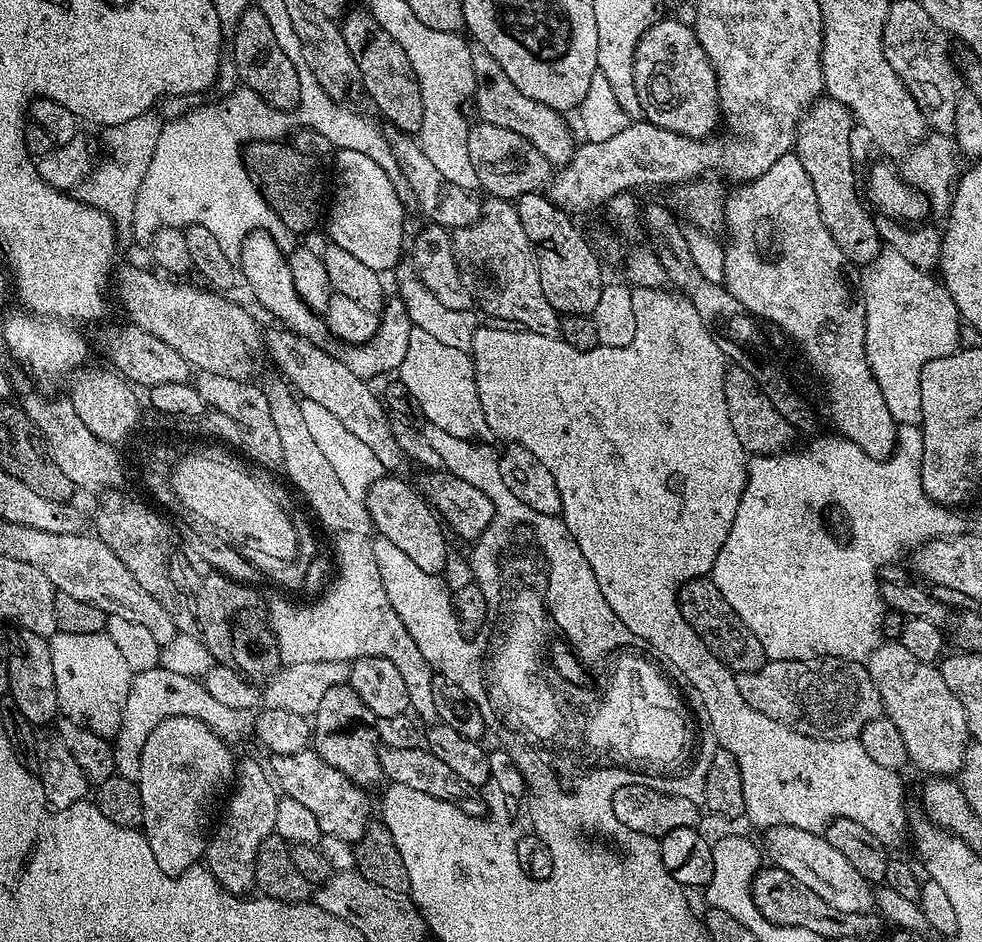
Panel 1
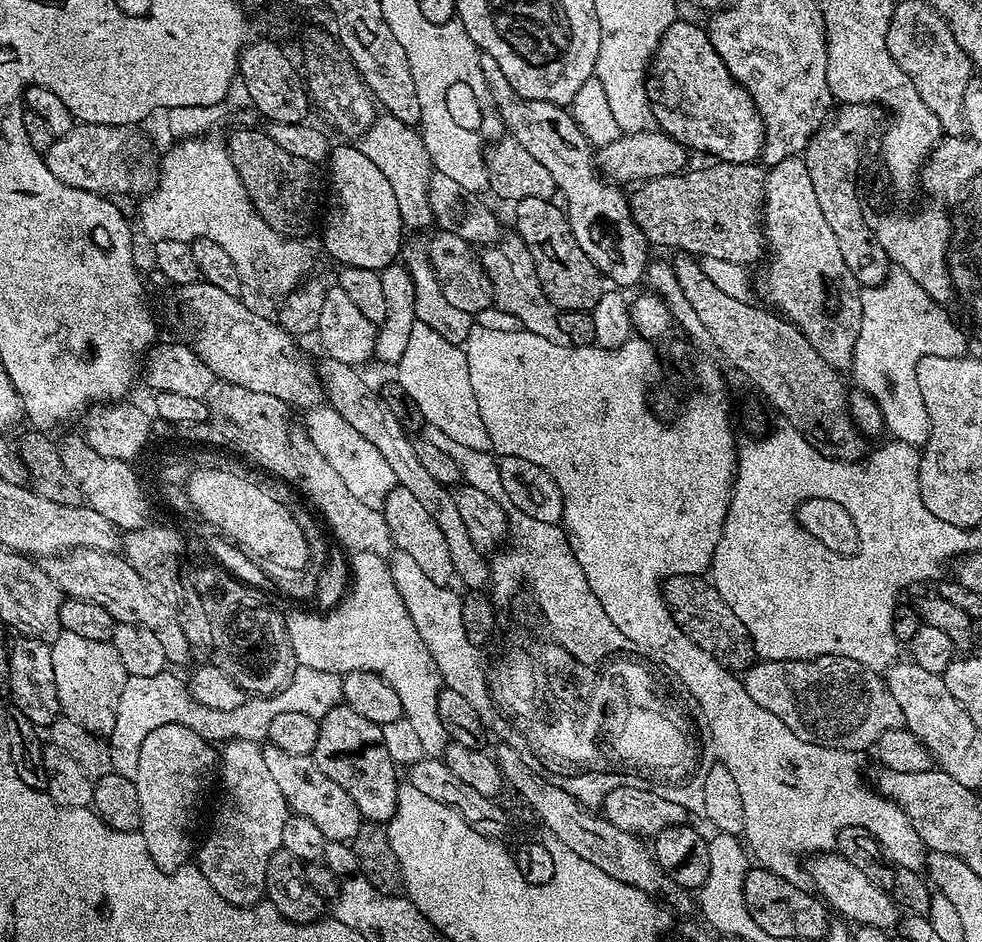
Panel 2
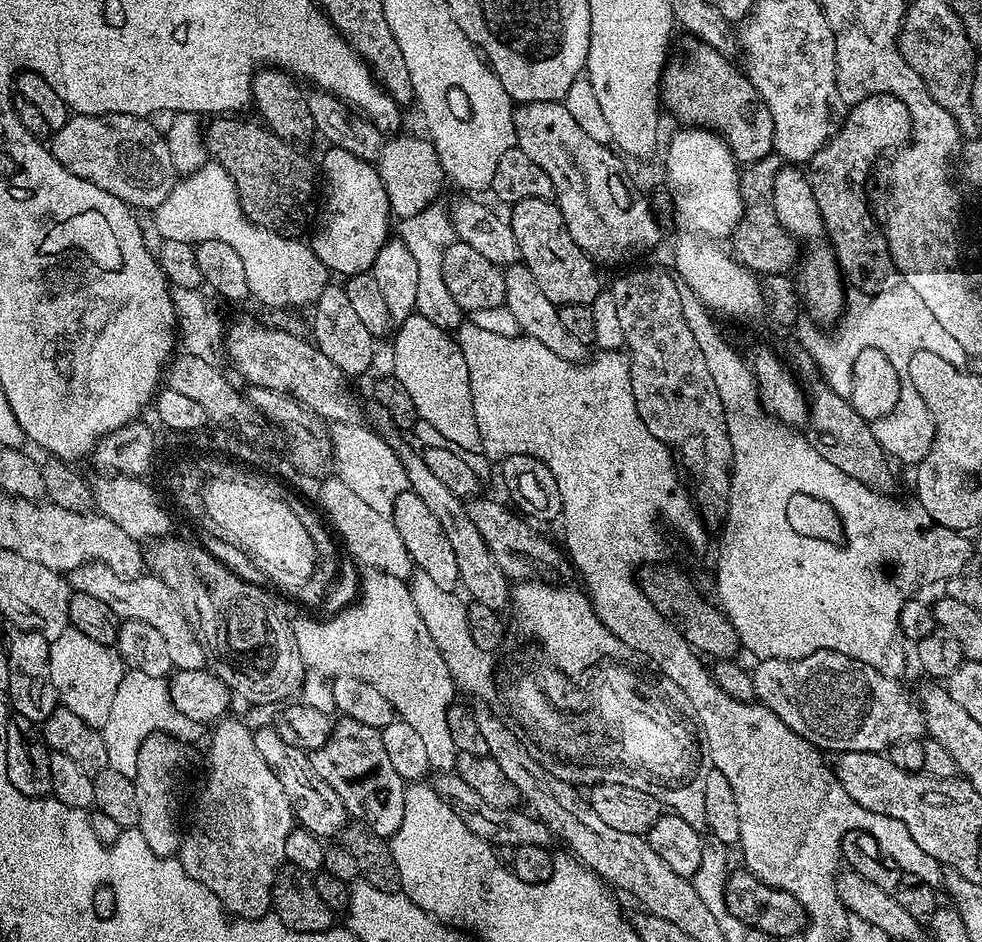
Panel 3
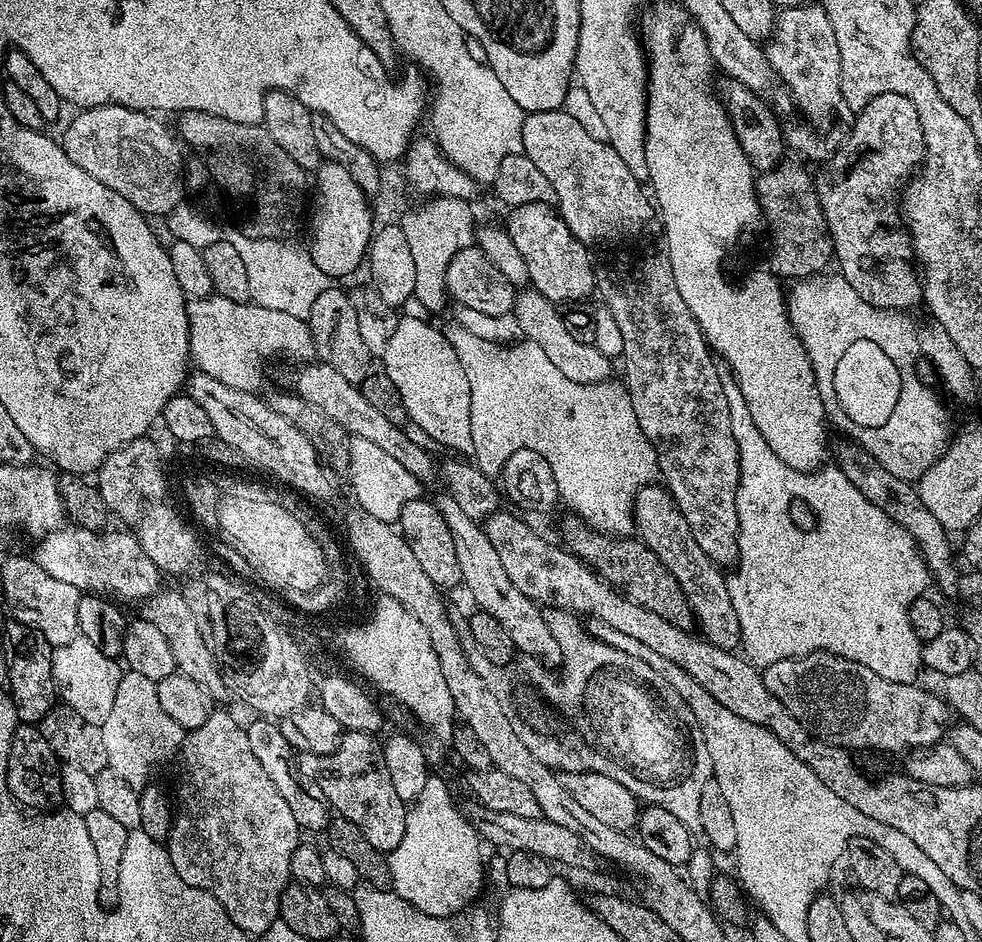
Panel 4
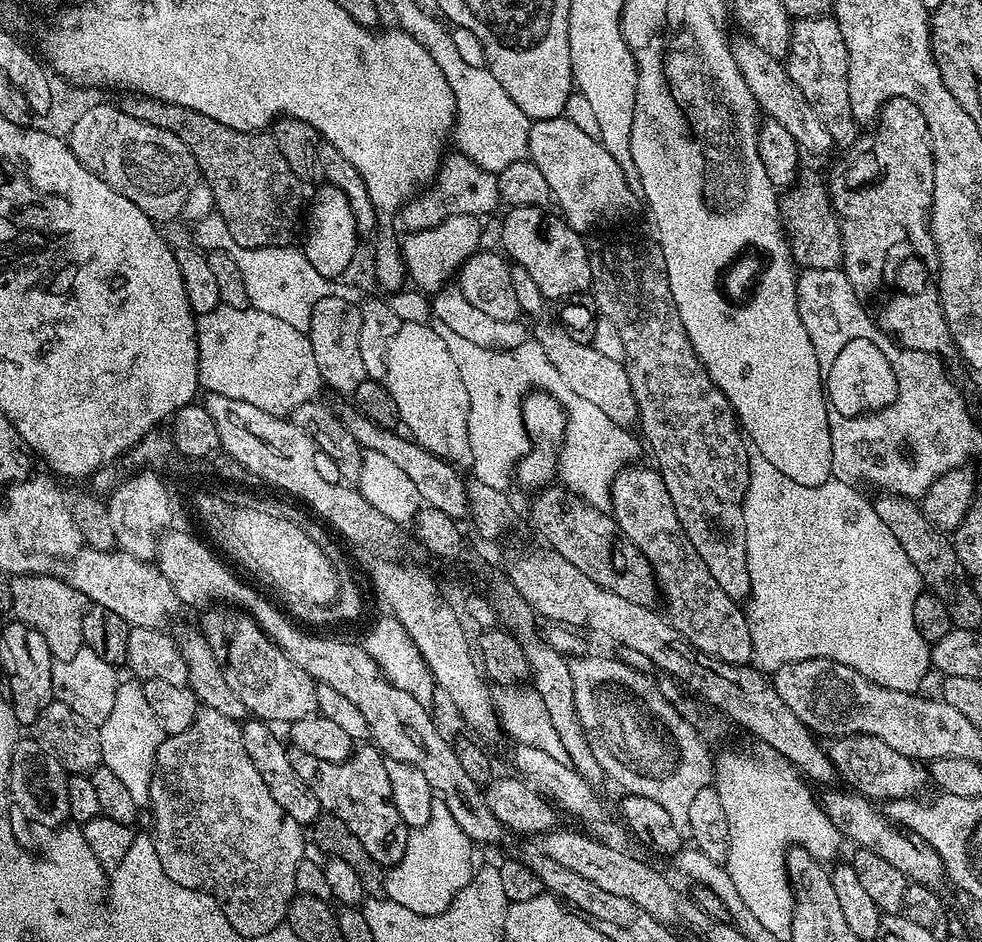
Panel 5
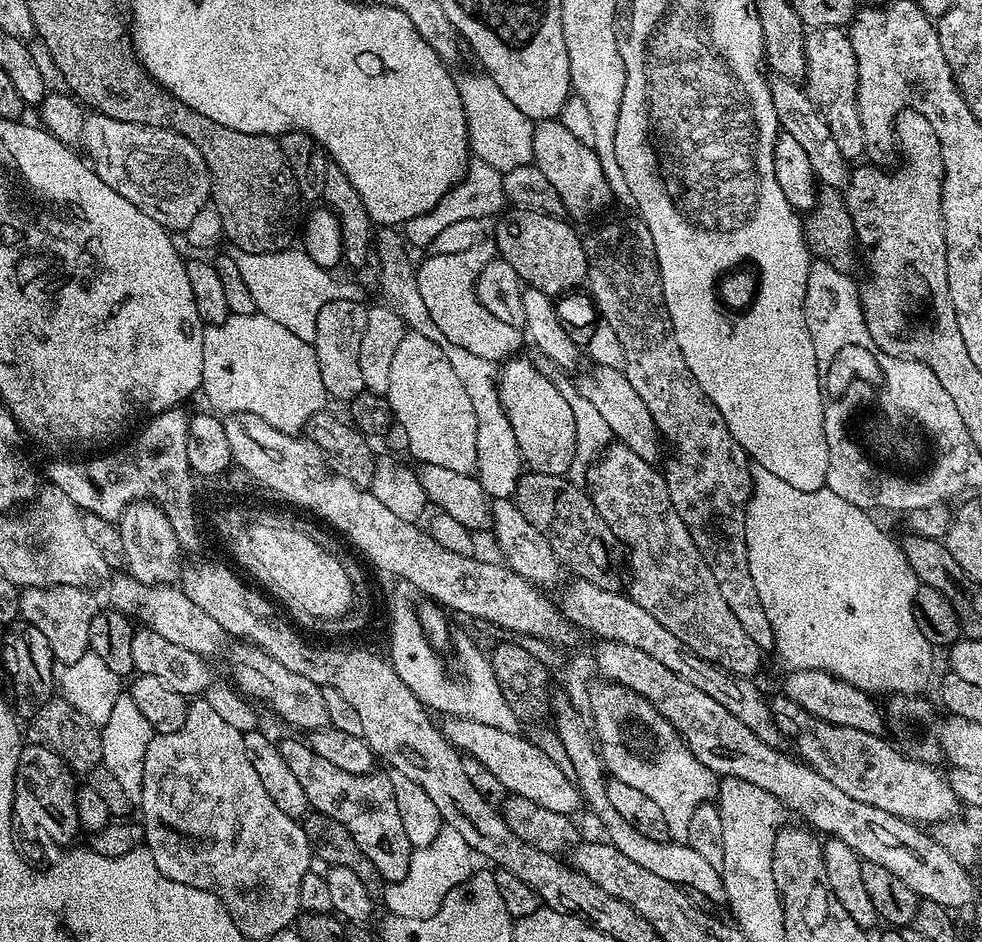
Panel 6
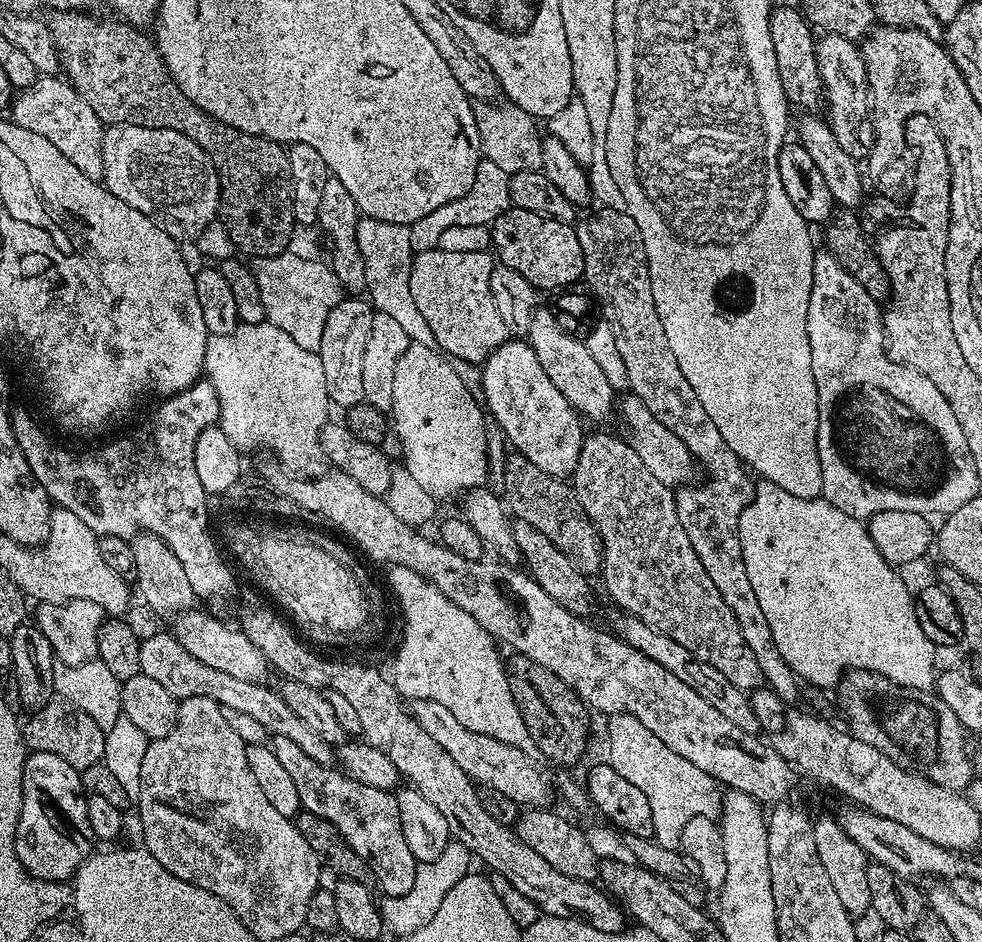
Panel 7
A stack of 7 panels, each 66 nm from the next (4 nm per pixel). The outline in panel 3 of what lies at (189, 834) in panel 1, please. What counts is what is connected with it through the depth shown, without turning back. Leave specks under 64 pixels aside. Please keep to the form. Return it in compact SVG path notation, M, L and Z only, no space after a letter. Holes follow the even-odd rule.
M155 732L146 738L138 752L137 774L134 779L140 815L140 839L150 840L154 854L165 858L177 855L182 839L181 833L176 833L176 796L172 793L176 788L176 775L180 772L180 764L188 760L188 752L180 743L177 737L165 732Z

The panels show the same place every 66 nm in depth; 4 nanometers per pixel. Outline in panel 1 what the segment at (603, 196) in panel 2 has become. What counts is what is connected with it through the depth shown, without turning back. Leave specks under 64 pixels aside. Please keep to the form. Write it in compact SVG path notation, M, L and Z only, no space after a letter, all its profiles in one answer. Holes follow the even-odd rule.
M473 43L471 50L476 79L475 115L485 124L502 126L506 130L514 130L514 134L522 134L522 138L526 138L530 146L537 148L538 154L542 154L542 158L546 158L549 164L567 164L578 147L577 141L572 141L572 132L564 121L567 119L550 106L534 102L534 98L526 98L526 94L522 94L522 90L514 86L514 82L510 82L507 67L495 60L486 46Z

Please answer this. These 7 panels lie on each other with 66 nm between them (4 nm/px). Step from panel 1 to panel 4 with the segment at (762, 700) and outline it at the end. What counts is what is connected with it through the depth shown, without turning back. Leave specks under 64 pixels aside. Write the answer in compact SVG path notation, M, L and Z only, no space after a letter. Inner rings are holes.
M811 652L809 656L800 656L796 660L774 662L769 668L763 669L763 673L766 690L770 690L770 694L774 694L774 698L778 698L778 702L782 702L782 706L786 706L786 710L790 710L790 714L794 714L794 718L798 718L808 732L839 748L877 748L880 752L901 753L931 748L945 739L950 728L950 709L937 693L936 697L934 693L920 688L919 683L890 682L874 674L870 666L862 666L862 662L850 662L850 658L842 658L832 652Z

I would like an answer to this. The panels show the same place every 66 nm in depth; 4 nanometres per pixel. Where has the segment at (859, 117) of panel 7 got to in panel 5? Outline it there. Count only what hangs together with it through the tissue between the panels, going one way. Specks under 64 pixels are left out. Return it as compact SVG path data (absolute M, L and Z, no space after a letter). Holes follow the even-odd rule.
M827 15L796 20L792 25L792 47L786 57L786 67L802 94L816 105L816 113L823 118L826 130L830 130L833 145L840 150L851 148L858 139L858 125L850 110L848 55L836 19Z

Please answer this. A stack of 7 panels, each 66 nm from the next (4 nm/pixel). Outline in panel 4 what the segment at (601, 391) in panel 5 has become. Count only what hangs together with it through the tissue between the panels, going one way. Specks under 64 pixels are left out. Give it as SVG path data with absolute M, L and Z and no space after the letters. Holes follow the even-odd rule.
M529 286L517 291L514 315L518 326L522 326L524 339L533 340L538 346L542 346L546 358L550 358L550 362L554 362L554 366L558 366L558 370L562 370L562 374L566 374L566 378L570 378L572 382L599 384L613 375L613 361L610 357L598 351L595 344L578 342L578 338L573 338L570 330L566 330L561 309L535 288Z

